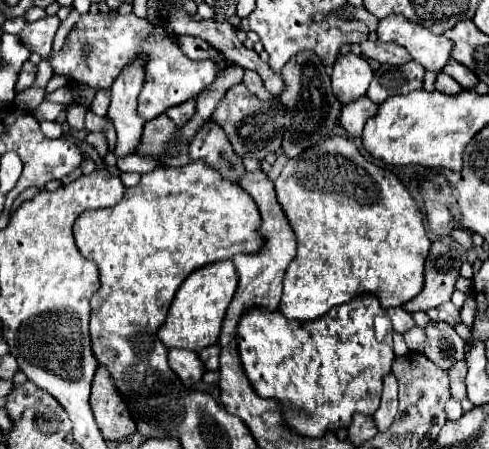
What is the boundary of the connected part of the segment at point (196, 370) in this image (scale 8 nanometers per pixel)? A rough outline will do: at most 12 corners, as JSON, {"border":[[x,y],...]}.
{"border":[[170,349],[168,361],[186,387],[204,375],[198,355]]}

